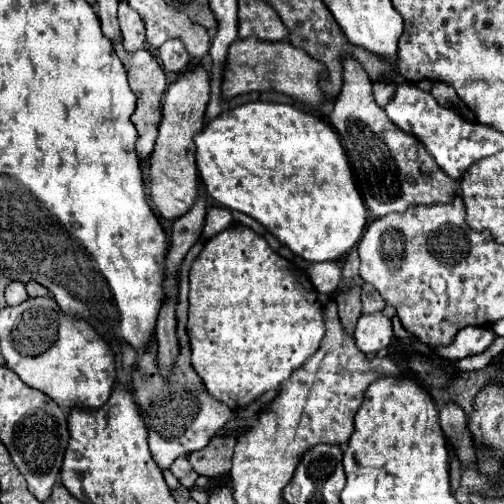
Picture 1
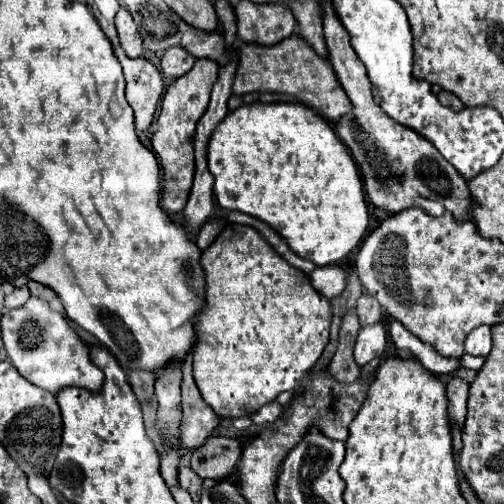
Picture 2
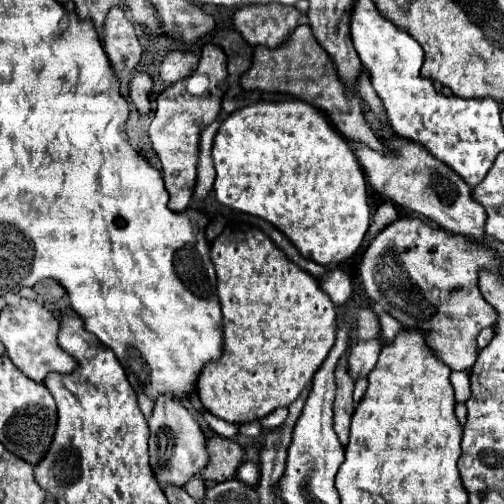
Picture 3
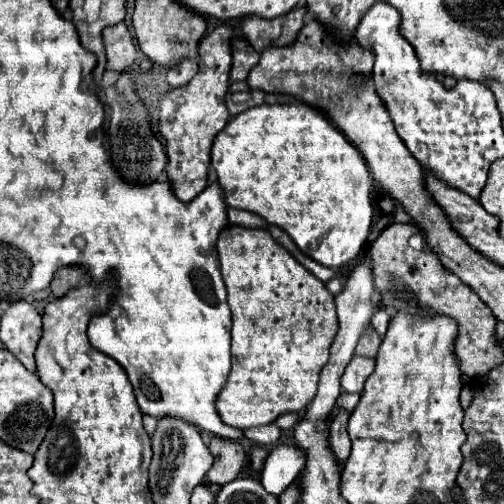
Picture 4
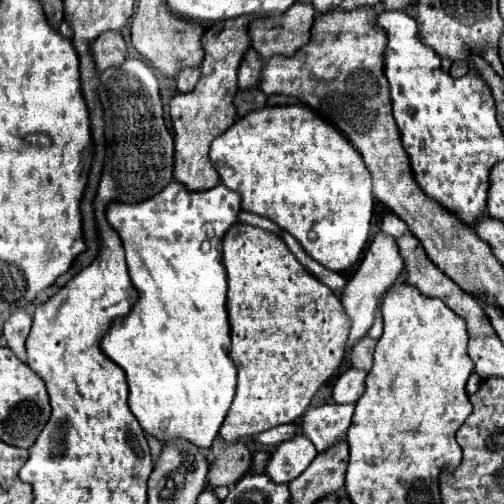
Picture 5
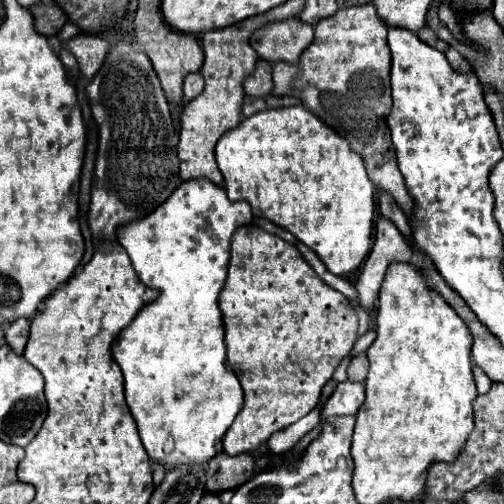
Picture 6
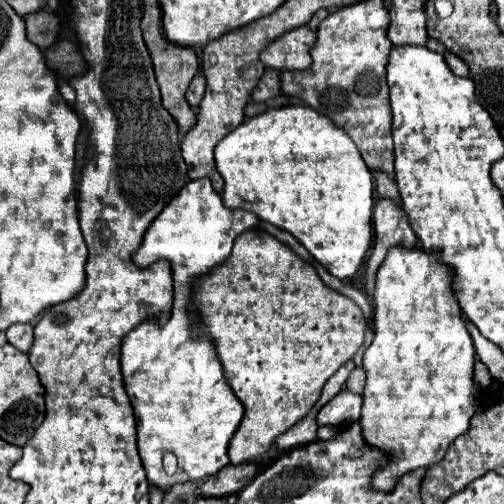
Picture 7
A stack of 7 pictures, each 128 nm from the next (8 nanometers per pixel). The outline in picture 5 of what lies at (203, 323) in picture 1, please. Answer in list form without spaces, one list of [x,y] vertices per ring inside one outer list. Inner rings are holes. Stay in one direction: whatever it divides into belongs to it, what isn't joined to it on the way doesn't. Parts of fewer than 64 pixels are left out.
[[[234,224],[222,238],[222,262],[228,274],[226,306],[232,330],[230,356],[238,368],[238,386],[220,436],[228,442],[236,442],[274,426],[296,422],[306,412],[312,396],[342,364],[344,340],[348,340],[348,316],[344,316],[344,308],[340,308],[338,296],[302,268],[284,240],[268,230]]]

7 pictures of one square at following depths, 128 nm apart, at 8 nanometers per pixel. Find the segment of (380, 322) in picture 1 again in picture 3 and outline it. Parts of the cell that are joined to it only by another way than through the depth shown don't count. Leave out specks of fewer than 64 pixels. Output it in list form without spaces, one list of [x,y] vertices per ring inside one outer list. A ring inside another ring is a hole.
[[[380,338],[358,340],[352,346],[352,352],[348,356],[348,366],[350,366],[350,372],[352,372],[354,380],[370,374],[370,370],[376,366],[380,350],[382,350],[382,340]]]

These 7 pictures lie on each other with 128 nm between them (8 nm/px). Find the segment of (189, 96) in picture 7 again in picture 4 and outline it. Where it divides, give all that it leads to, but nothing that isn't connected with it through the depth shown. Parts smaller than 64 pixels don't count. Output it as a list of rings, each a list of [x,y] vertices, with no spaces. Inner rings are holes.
[[[180,60],[178,64],[174,64],[168,74],[166,74],[166,82],[176,88],[176,86],[184,86],[188,84],[194,74],[198,72],[198,62],[196,60]]]

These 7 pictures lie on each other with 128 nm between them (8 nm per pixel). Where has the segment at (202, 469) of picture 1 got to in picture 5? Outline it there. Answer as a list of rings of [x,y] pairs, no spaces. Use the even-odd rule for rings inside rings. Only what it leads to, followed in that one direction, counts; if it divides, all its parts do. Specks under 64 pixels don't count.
[[[218,436],[214,444],[204,452],[210,464],[210,470],[208,470],[210,488],[234,486],[250,468],[252,456],[250,456],[250,450],[242,442],[228,444],[226,440]]]

